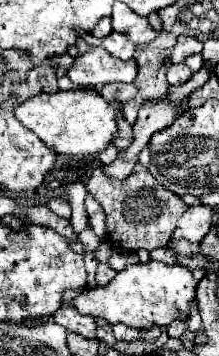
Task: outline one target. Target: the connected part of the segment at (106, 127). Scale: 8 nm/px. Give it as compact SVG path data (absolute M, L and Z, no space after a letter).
M82 86L70 92L38 94L16 108L16 118L30 128L46 146L58 154L94 154L102 152L116 136L116 118L122 114L116 100L106 100L100 92L90 86Z

